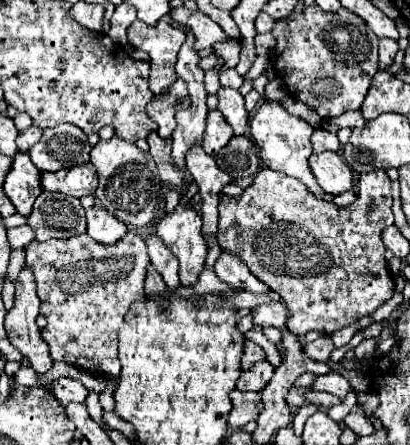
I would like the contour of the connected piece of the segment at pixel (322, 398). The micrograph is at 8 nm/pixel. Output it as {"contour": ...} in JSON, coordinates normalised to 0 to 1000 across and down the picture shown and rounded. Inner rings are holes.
{"contour":[[[754,876],[754,881],[744,885],[744,894],[749,894],[749,903],[759,903],[759,908],[783,908],[783,912],[812,912],[812,908],[827,908],[827,903],[832,903],[832,899],[817,894],[812,885],[773,881],[773,876]]]}

